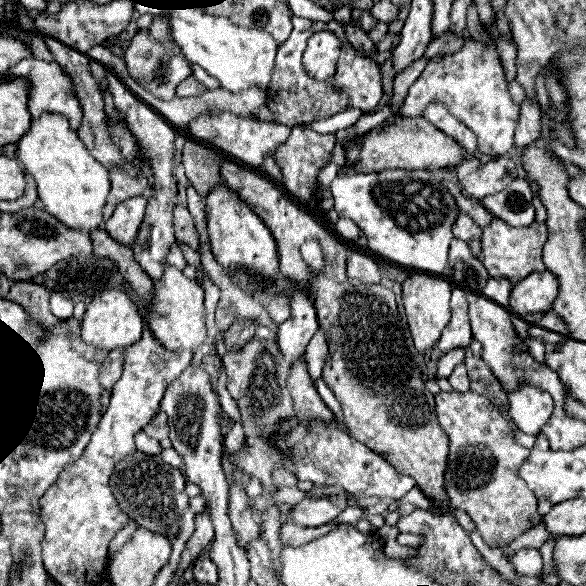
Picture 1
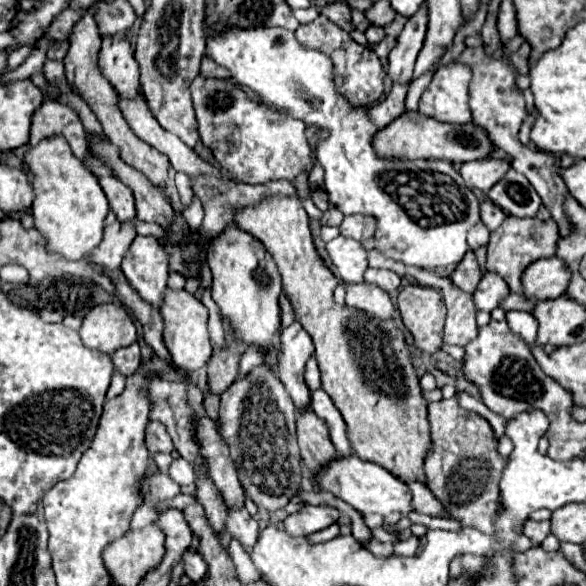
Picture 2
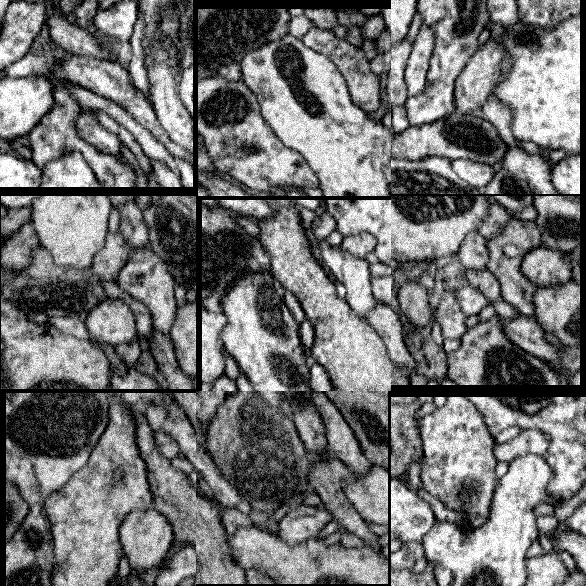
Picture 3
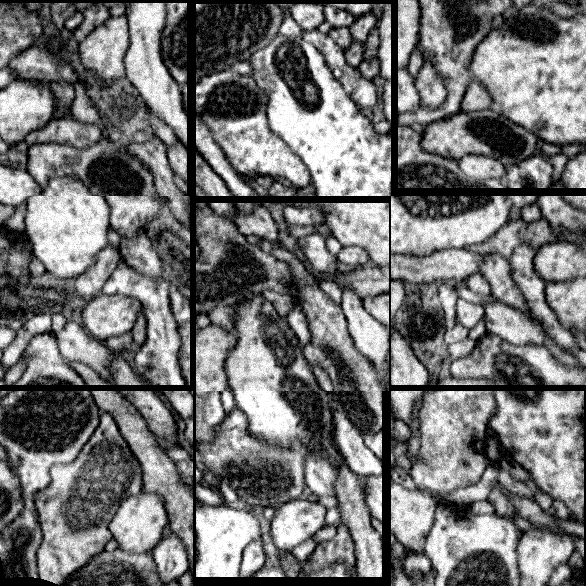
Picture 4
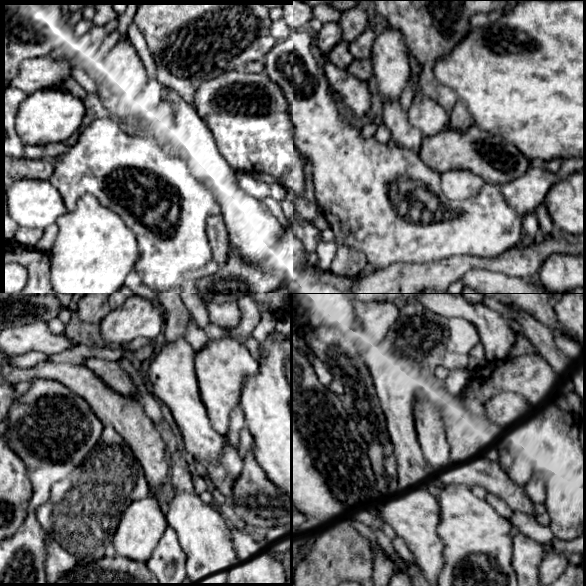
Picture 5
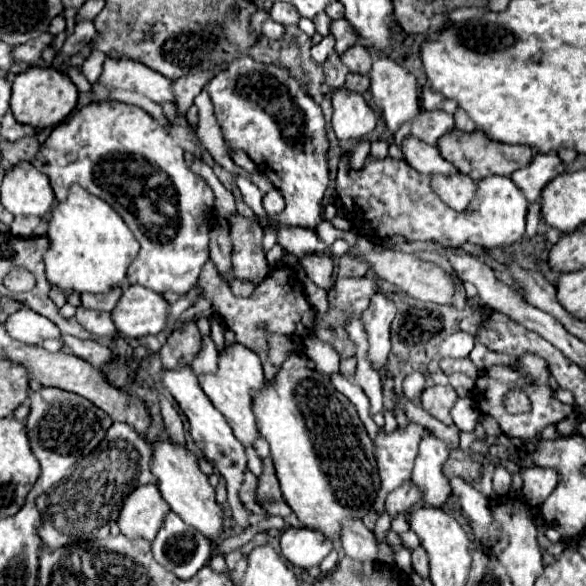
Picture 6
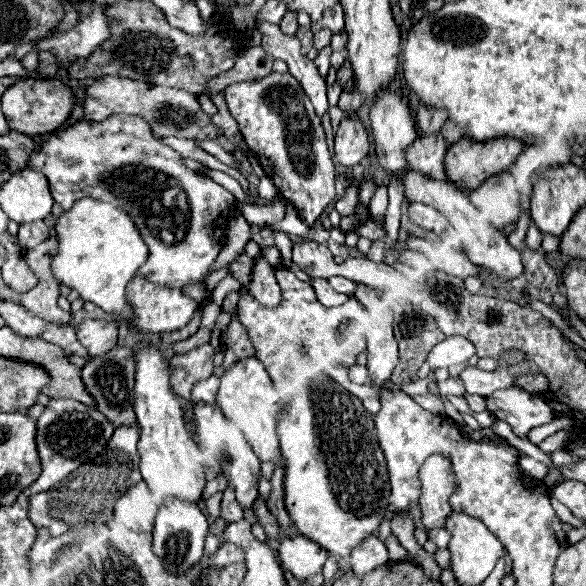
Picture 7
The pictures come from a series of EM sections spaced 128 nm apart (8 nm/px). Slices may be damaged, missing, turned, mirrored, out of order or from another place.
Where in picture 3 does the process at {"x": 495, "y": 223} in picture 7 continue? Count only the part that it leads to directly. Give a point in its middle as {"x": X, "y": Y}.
{"x": 412, "y": 209}

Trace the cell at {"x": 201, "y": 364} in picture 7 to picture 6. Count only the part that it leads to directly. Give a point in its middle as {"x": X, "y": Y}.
{"x": 182, "y": 345}

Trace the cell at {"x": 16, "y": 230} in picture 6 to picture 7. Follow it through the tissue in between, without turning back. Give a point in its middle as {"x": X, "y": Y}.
{"x": 29, "y": 234}

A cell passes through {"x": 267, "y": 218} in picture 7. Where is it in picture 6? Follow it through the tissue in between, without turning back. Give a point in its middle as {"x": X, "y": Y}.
{"x": 274, "y": 203}

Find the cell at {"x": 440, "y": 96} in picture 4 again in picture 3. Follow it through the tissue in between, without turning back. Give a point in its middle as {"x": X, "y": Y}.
{"x": 417, "y": 66}

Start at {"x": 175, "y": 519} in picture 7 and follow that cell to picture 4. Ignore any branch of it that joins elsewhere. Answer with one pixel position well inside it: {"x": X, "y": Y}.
{"x": 171, "y": 555}

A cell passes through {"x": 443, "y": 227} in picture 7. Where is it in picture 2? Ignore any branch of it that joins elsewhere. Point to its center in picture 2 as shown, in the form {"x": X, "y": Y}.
{"x": 484, "y": 175}

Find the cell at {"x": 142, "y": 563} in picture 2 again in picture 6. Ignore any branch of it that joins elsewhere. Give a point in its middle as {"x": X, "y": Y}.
{"x": 144, "y": 511}

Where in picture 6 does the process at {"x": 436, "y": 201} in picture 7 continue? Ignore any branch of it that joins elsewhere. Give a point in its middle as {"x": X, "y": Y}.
{"x": 425, "y": 158}

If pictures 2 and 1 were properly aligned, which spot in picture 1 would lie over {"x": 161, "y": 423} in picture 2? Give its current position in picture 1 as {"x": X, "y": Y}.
{"x": 164, "y": 417}

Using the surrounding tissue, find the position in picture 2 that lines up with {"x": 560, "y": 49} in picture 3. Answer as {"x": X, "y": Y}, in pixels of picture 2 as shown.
{"x": 567, "y": 51}

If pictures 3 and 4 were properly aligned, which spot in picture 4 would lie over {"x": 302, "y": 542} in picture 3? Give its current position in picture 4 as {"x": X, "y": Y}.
{"x": 295, "y": 535}

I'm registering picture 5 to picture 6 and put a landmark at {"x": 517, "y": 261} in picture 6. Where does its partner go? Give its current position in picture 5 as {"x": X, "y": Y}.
{"x": 516, "y": 270}

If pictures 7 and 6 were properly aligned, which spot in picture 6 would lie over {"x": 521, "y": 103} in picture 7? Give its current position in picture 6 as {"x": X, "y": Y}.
{"x": 534, "y": 109}

